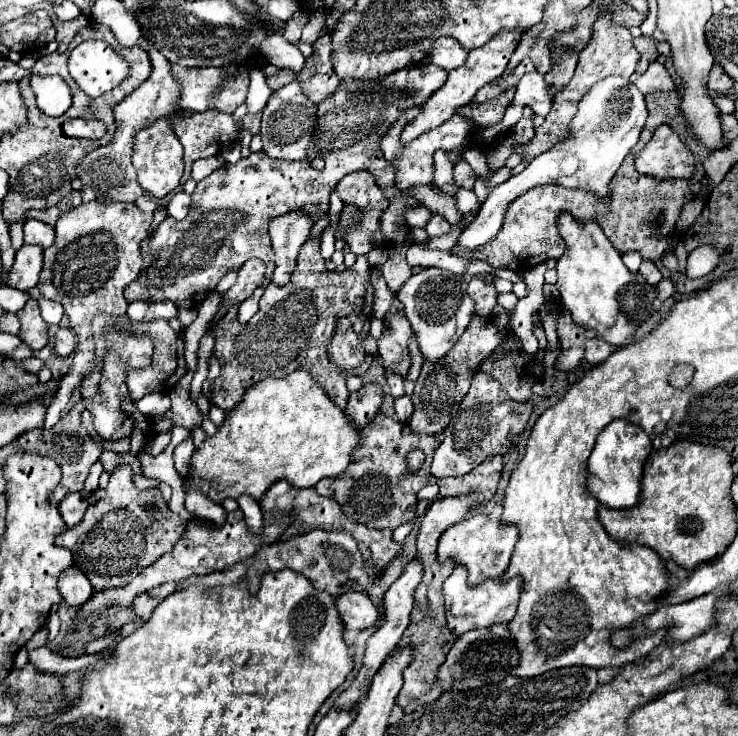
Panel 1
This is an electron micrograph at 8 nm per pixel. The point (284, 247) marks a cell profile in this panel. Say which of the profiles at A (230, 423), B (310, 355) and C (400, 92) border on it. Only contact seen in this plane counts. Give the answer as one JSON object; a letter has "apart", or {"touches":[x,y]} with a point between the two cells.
{"A":"apart","B":{"touches":[294,268]},"C":{"touches":[269,235]}}

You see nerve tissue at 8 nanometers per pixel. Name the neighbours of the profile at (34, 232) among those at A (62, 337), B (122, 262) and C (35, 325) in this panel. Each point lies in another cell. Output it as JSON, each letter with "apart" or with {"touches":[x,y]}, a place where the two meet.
{"A":"apart","B":{"touches":[54,238]},"C":"apart"}

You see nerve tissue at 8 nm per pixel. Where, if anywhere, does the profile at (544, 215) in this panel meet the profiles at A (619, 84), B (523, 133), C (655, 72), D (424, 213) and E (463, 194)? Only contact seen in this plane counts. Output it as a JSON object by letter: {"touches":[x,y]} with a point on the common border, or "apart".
{"A":{"touches":[568,187]},"B":"apart","C":{"touches":[659,90]},"D":"apart","E":"apart"}

